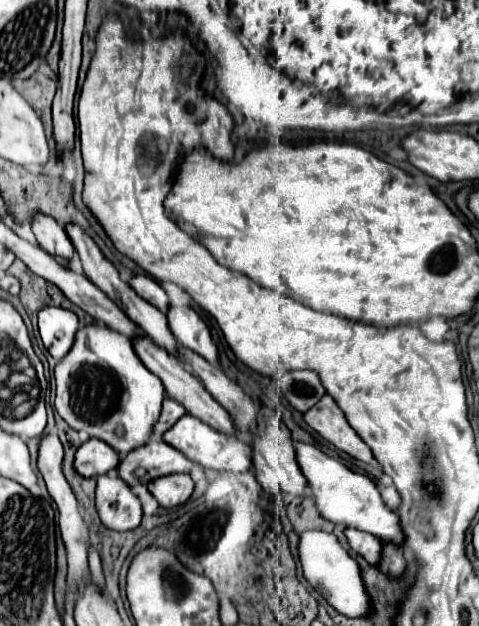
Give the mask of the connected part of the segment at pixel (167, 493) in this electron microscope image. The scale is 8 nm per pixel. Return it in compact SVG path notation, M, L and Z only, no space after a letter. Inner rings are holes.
M172 474L172 476L160 476L158 480L152 480L148 484L148 490L164 508L174 508L182 502L186 502L194 490L194 482L190 474Z

